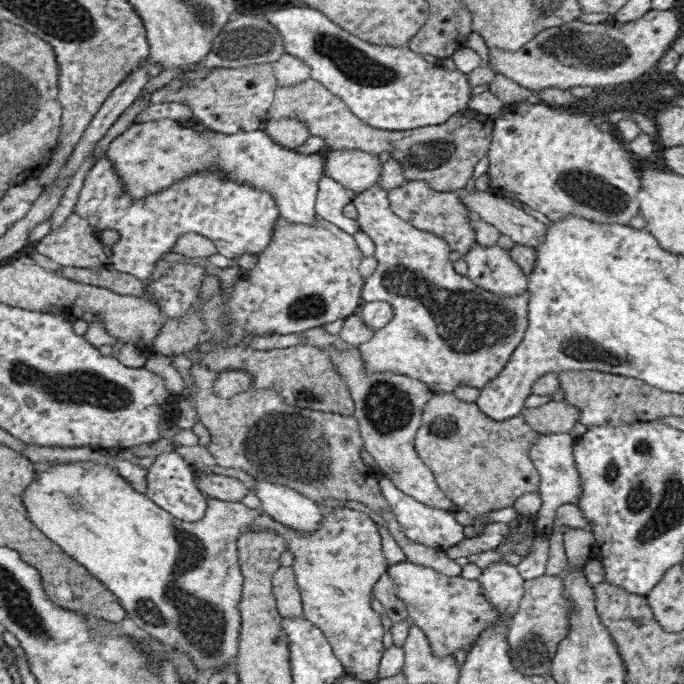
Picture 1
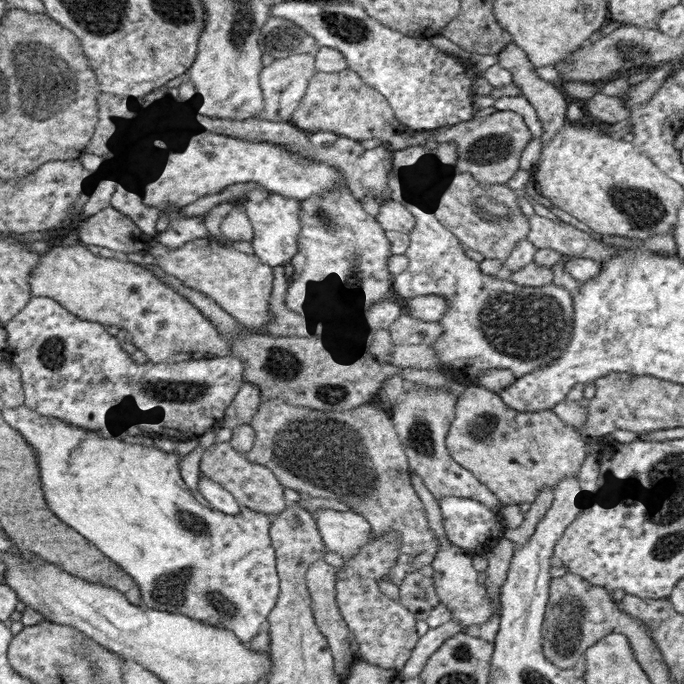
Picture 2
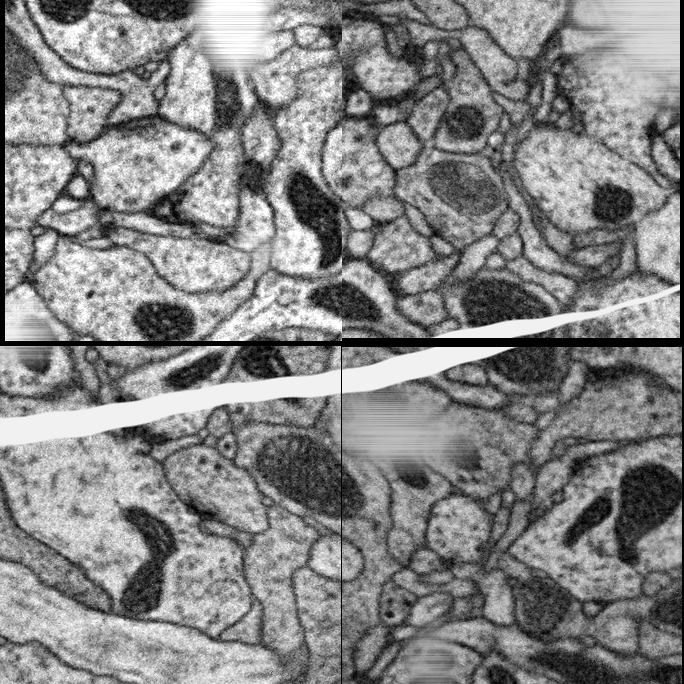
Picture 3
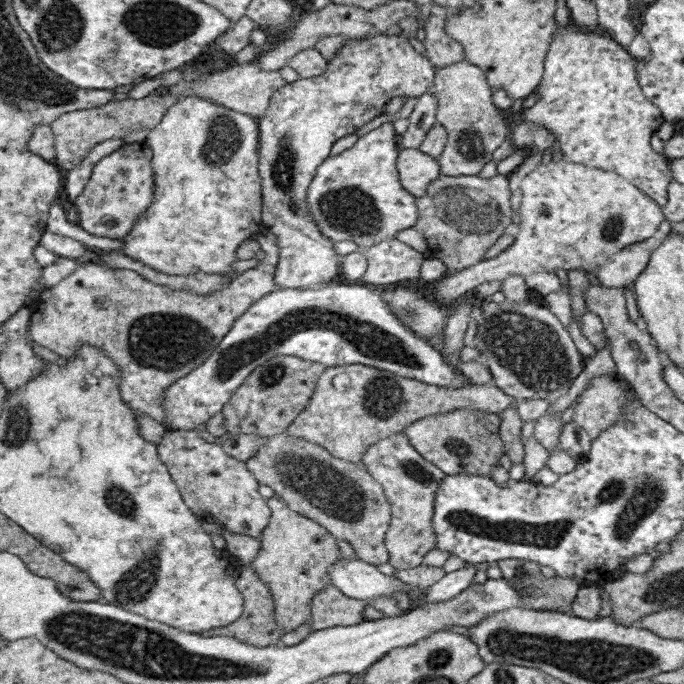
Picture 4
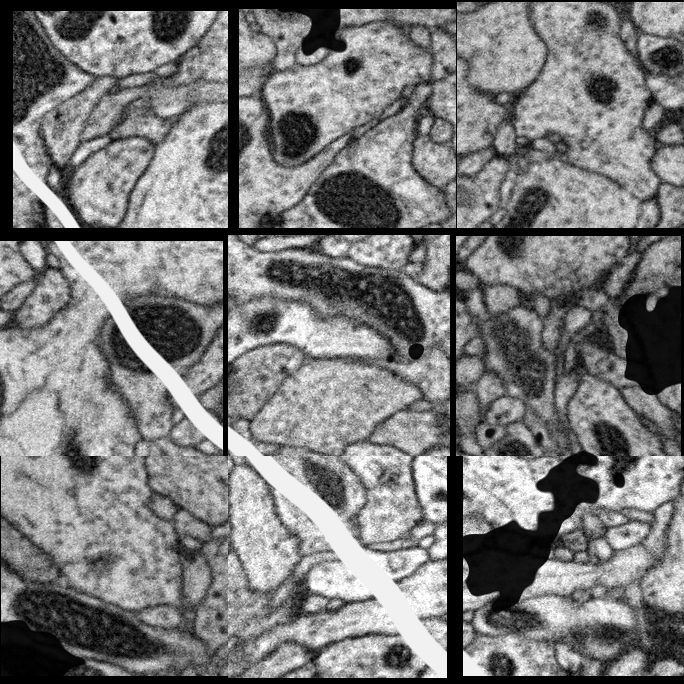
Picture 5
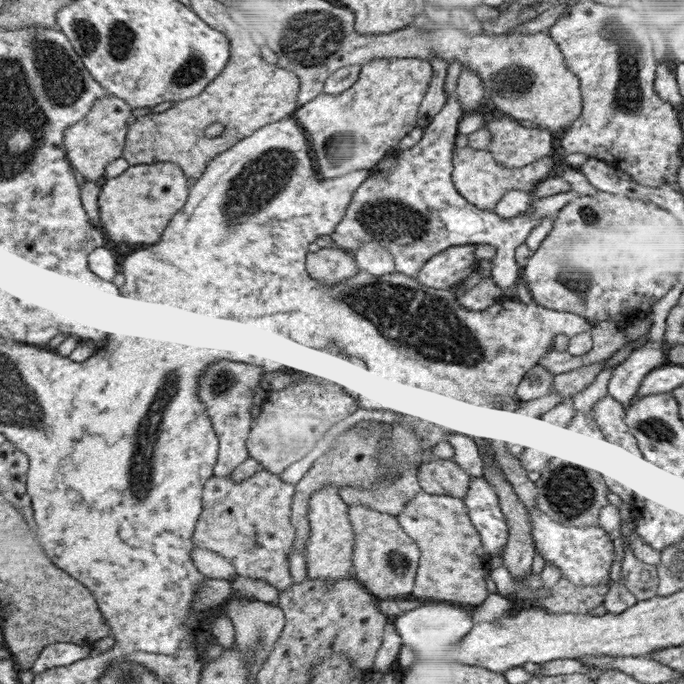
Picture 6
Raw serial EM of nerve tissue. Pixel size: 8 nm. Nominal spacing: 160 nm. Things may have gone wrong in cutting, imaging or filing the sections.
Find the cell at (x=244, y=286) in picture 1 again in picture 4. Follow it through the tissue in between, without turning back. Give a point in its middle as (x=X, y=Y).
(x=305, y=118)

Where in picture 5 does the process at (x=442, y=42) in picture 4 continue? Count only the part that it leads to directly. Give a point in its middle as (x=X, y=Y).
(x=447, y=58)

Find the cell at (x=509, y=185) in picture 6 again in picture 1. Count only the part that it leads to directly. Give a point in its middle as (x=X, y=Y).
(x=355, y=170)

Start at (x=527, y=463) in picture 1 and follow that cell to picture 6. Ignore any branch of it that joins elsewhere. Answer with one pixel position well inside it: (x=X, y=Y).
(x=440, y=476)

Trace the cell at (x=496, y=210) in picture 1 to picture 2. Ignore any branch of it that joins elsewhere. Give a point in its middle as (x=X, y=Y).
(x=566, y=239)

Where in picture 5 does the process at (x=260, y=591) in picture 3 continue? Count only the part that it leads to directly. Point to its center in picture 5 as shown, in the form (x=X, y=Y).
(x=268, y=553)

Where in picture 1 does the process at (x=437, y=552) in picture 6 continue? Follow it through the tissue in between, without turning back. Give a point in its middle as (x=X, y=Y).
(x=388, y=408)

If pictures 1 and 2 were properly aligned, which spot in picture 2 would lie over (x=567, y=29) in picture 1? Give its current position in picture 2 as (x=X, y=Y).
(x=607, y=31)

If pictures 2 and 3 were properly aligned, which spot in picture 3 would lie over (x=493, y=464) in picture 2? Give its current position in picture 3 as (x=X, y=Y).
(x=467, y=472)

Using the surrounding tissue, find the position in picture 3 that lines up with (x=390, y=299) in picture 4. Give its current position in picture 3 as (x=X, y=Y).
(x=389, y=274)

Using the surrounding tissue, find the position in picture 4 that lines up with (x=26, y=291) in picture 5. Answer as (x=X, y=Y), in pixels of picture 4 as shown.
(x=53, y=295)

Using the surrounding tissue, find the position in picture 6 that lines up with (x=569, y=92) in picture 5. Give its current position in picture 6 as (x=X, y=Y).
(x=606, y=115)

